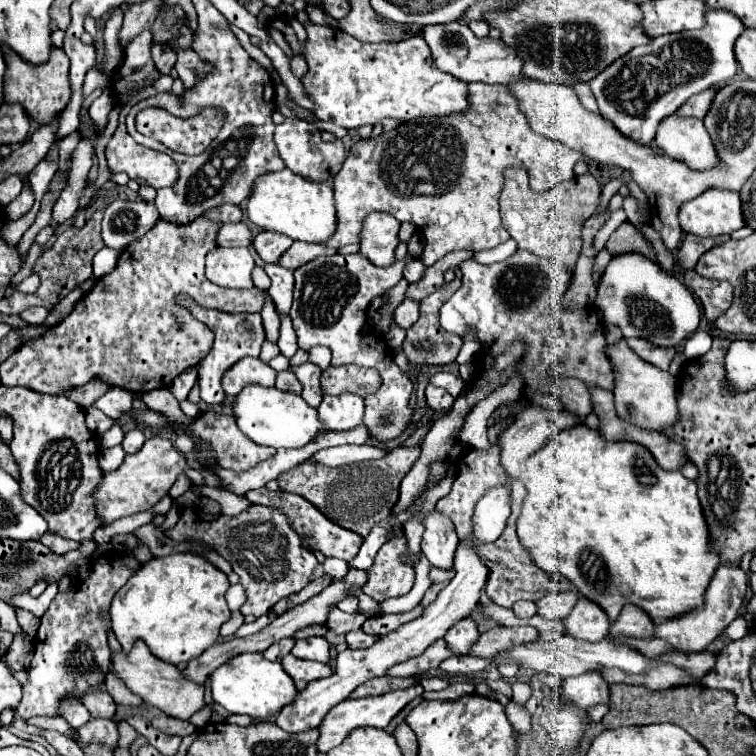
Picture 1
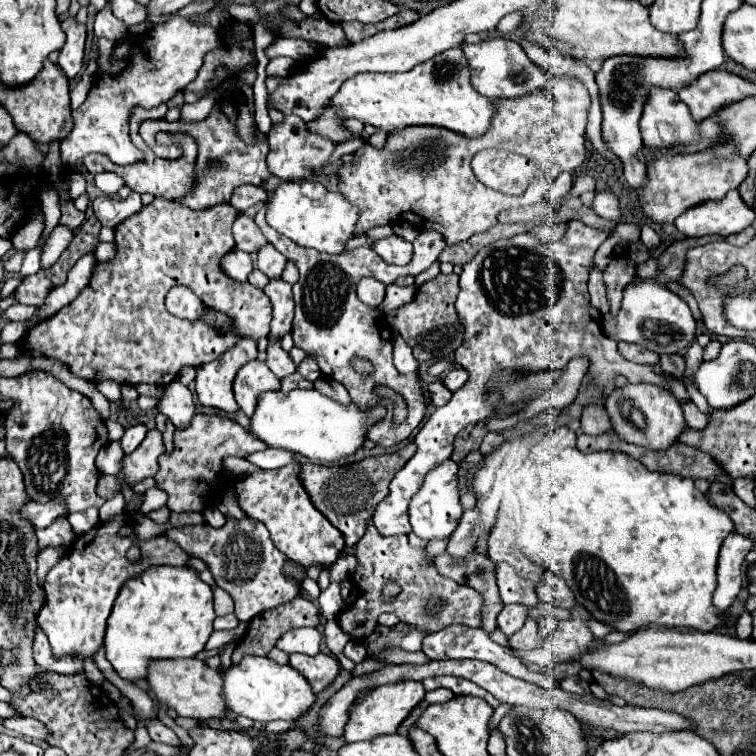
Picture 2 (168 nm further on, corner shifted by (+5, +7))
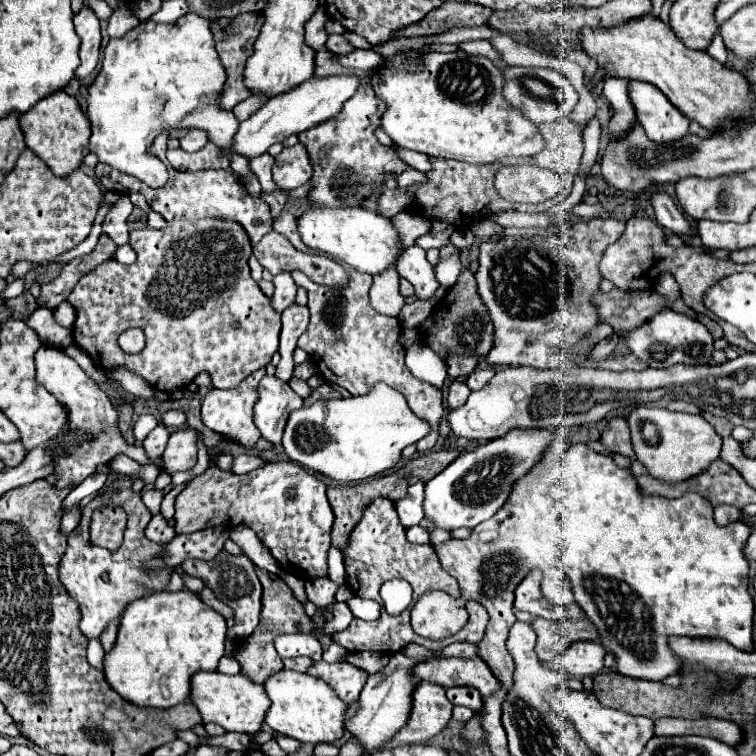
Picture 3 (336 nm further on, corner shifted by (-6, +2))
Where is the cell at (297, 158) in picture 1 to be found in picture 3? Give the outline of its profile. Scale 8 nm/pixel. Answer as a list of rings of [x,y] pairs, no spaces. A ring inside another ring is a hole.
[[[296,143],[294,147],[284,147],[282,153],[276,155],[272,173],[280,189],[296,189],[308,183],[312,177],[312,159],[304,145]]]

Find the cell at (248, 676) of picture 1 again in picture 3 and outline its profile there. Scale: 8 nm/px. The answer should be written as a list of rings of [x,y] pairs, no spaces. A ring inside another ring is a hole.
[[[282,669],[264,681],[264,691],[272,705],[266,713],[266,725],[276,733],[298,739],[300,743],[334,743],[344,733],[344,711],[346,703],[322,681],[308,673]]]

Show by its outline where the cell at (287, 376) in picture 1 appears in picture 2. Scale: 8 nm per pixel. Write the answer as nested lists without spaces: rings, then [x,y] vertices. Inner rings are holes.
[[[295,372],[295,374],[291,374],[291,376],[287,376],[287,378],[281,380],[281,390],[283,392],[291,392],[295,388],[313,388],[313,382],[305,380],[299,372]]]

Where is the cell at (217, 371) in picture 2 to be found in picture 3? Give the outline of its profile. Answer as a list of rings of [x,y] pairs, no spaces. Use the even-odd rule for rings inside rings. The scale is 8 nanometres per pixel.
[[[258,369],[256,373],[252,373],[250,377],[246,377],[236,389],[232,391],[220,391],[220,389],[212,389],[206,393],[204,403],[202,403],[202,421],[212,429],[218,431],[246,447],[252,447],[258,439],[260,439],[260,431],[256,429],[254,421],[252,421],[252,407],[256,403],[256,387],[258,381],[266,375],[266,369]]]

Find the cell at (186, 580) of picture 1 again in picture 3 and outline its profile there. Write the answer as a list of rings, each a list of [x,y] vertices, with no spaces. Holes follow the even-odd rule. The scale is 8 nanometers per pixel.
[[[188,589],[154,593],[132,601],[122,613],[116,645],[104,659],[104,677],[110,687],[122,695],[122,699],[138,707],[170,709],[188,697],[190,677],[196,671],[216,671],[218,661],[224,655],[224,639],[226,619],[208,605],[204,605],[198,593],[192,593]]]

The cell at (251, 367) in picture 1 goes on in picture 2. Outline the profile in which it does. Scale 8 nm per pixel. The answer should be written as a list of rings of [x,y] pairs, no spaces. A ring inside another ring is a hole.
[[[259,360],[245,364],[245,368],[237,372],[237,378],[233,384],[235,400],[241,406],[241,410],[247,414],[247,418],[253,416],[259,394],[275,392],[275,390],[281,390],[281,380],[265,366],[265,362],[259,362]]]

